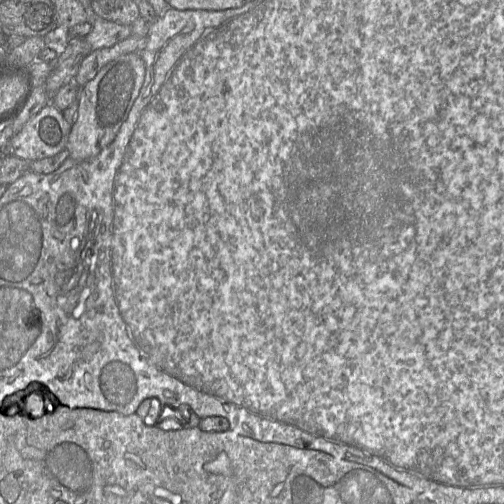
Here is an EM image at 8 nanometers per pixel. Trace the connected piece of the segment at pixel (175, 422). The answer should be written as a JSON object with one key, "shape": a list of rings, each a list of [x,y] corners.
{"shape":[[[155,397],[142,401],[136,414],[147,426],[167,431],[193,429],[198,427],[201,420],[191,409],[163,405]]]}

